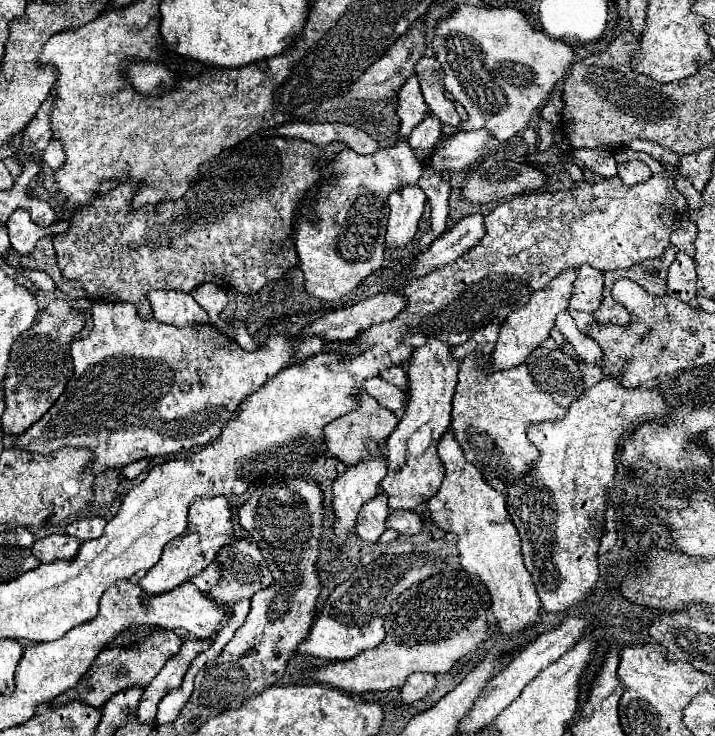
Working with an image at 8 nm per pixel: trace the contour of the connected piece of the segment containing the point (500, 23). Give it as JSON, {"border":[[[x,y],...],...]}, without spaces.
{"border":[[[460,5],[448,19],[438,21],[432,47],[438,55],[440,65],[444,67],[446,89],[454,95],[454,101],[464,105],[464,109],[468,111],[468,121],[460,123],[460,129],[488,129],[500,141],[508,141],[518,131],[526,129],[532,115],[544,107],[548,95],[552,93],[552,87],[566,75],[568,67],[574,61],[574,49],[568,43],[548,39],[544,31],[532,27],[526,13],[514,7],[482,9],[472,5]]]}

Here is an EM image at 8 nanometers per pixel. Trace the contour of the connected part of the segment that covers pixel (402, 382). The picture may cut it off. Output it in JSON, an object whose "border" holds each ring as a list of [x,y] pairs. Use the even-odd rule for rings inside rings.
{"border":[[[390,367],[384,375],[380,375],[382,379],[386,379],[386,381],[392,381],[394,385],[398,385],[398,387],[408,387],[408,379],[406,379],[406,371],[402,369],[402,367]]]}

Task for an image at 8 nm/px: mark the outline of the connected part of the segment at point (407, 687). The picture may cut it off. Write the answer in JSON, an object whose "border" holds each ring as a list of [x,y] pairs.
{"border":[[[412,673],[412,675],[408,675],[406,683],[400,689],[404,703],[408,703],[408,705],[416,703],[428,691],[432,691],[434,685],[436,685],[436,675],[432,675],[432,673]]]}

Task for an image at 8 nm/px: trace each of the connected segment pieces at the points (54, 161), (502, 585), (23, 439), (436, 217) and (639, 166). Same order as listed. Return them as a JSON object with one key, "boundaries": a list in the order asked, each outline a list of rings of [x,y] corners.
{"boundaries":[[[[50,143],[50,147],[44,151],[44,161],[50,165],[50,167],[60,167],[60,163],[64,161],[64,153],[60,151],[60,145],[58,143]]],[[[452,429],[438,443],[438,455],[444,463],[446,477],[438,493],[428,501],[434,523],[450,533],[458,535],[458,551],[462,567],[478,577],[492,597],[492,613],[504,633],[518,633],[528,625],[540,621],[540,599],[532,583],[532,575],[526,571],[520,553],[520,537],[506,509],[504,493],[490,487],[480,469],[468,463],[456,443]]],[[[94,303],[92,319],[92,333],[72,343],[74,375],[68,381],[64,393],[50,407],[50,411],[42,415],[40,421],[28,427],[22,435],[10,437],[12,447],[40,455],[52,455],[62,447],[84,447],[94,453],[88,467],[84,467],[84,471],[90,473],[122,469],[140,459],[180,455],[192,447],[204,447],[222,433],[224,423],[236,415],[240,403],[246,397],[250,397],[256,389],[262,387],[264,381],[280,373],[290,363],[304,361],[306,357],[312,357],[320,351],[356,353],[356,347],[342,343],[324,345],[324,341],[316,337],[296,341],[286,335],[272,335],[266,345],[250,353],[244,351],[238,343],[226,339],[210,323],[200,327],[174,327],[158,323],[154,317],[142,321],[136,313],[136,307],[130,303]]],[[[424,173],[418,181],[418,185],[426,193],[428,203],[432,207],[432,217],[430,217],[432,229],[420,239],[420,245],[414,251],[415,257],[422,253],[422,249],[426,249],[436,237],[440,237],[444,233],[446,219],[448,219],[448,197],[450,197],[450,185],[440,175]]],[[[640,159],[634,161],[626,161],[618,165],[618,177],[626,183],[626,185],[638,185],[644,183],[652,177],[652,171],[648,169],[648,165]]]]}

